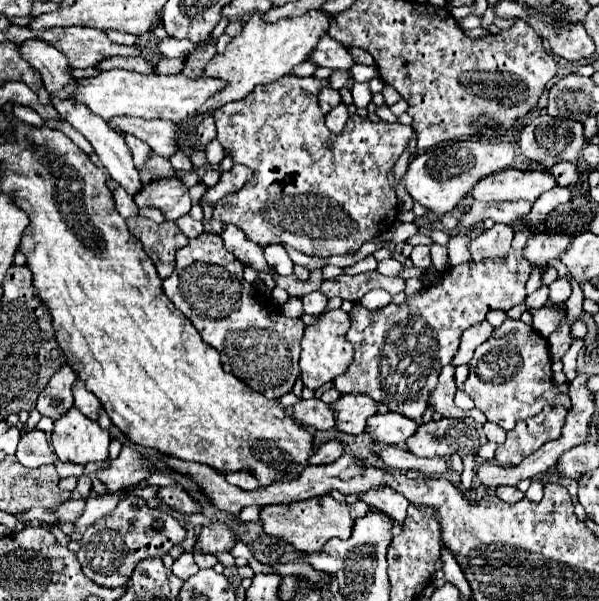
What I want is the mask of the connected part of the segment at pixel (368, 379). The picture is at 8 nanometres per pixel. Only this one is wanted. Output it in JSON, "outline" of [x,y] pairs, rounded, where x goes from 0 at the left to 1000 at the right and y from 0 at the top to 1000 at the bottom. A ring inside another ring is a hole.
{"outline":[[[927,309],[900,326],[886,353],[873,363],[876,379],[860,389],[853,416],[840,429],[756,443],[736,456],[726,476],[706,476],[689,496],[676,496],[669,506],[653,502],[633,516],[613,516],[603,506],[593,506],[583,519],[586,546],[579,552],[583,569],[593,576],[593,596],[583,616],[566,626],[556,642],[569,656],[613,656],[626,669],[646,672],[653,686],[666,686],[703,705],[716,652],[730,642],[736,612],[760,592],[770,556],[783,542],[806,536],[813,519],[830,512],[850,516],[876,499],[876,473],[886,443],[873,426],[873,413],[890,386],[913,369],[920,353],[950,333],[950,313],[940,309]]]}

